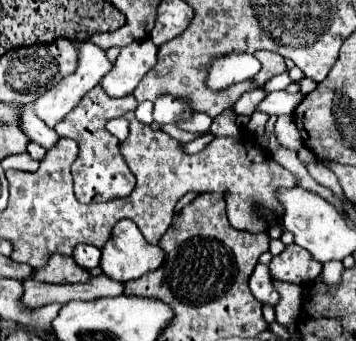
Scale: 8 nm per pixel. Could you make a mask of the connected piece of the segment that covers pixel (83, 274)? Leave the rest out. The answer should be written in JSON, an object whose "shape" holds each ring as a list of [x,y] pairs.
{"shape":[[[52,254],[52,258],[48,258],[48,264],[34,270],[30,278],[50,284],[76,284],[76,282],[86,282],[90,274],[84,268],[80,268],[70,256]]]}

